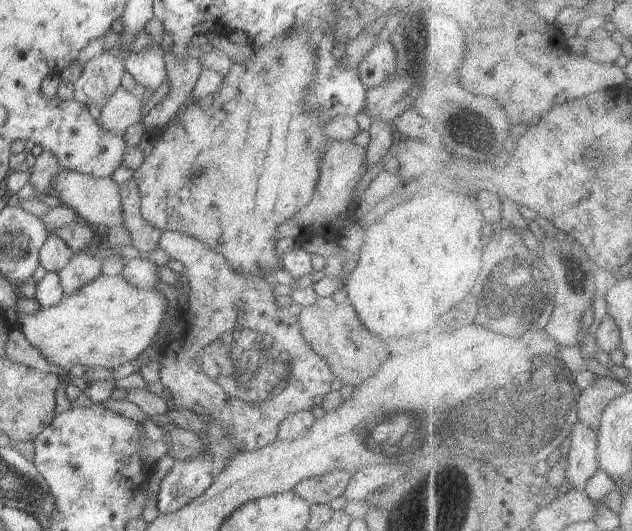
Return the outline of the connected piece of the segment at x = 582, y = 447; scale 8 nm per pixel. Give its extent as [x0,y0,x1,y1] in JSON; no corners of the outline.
[563,421,601,491]

